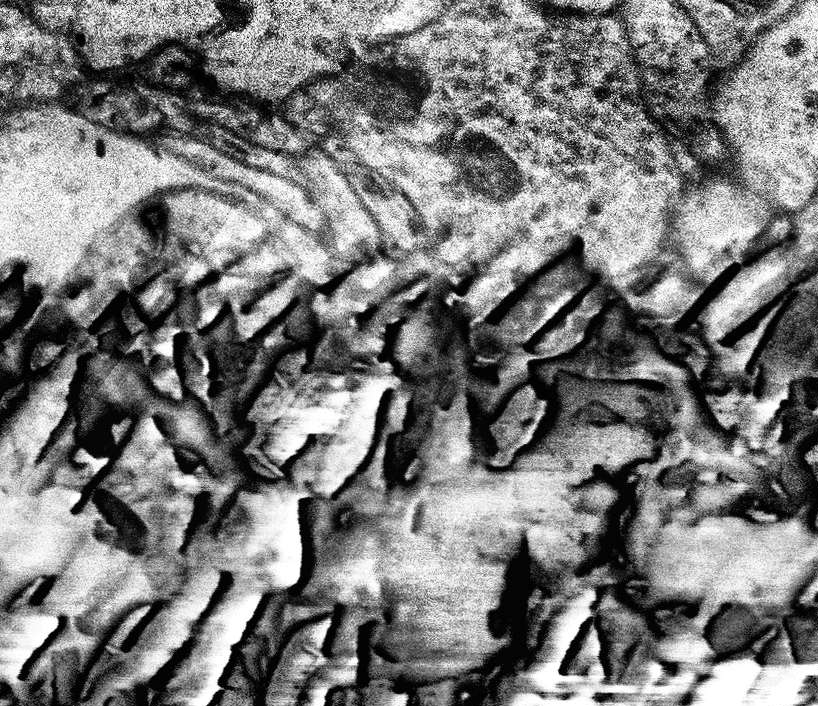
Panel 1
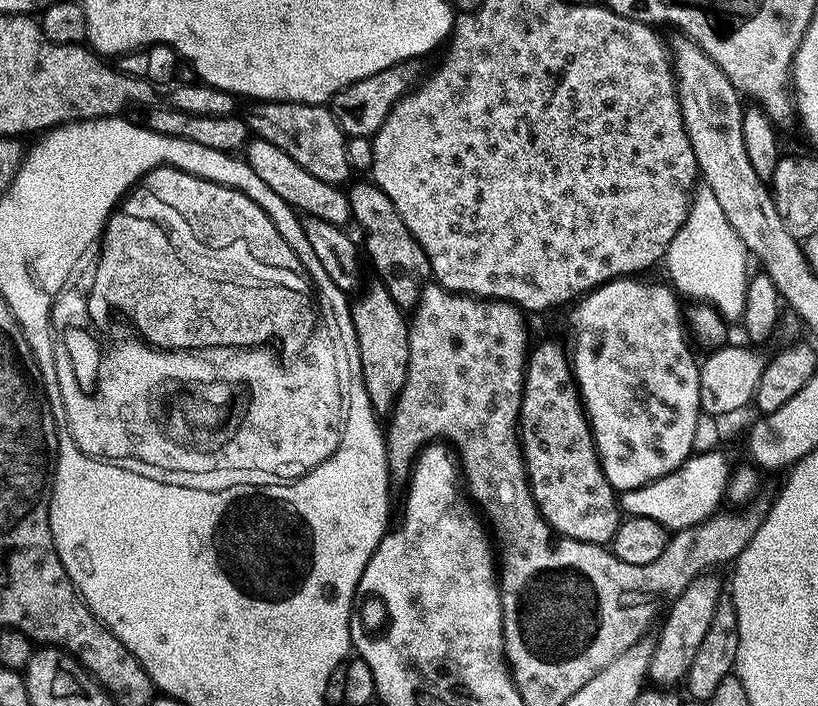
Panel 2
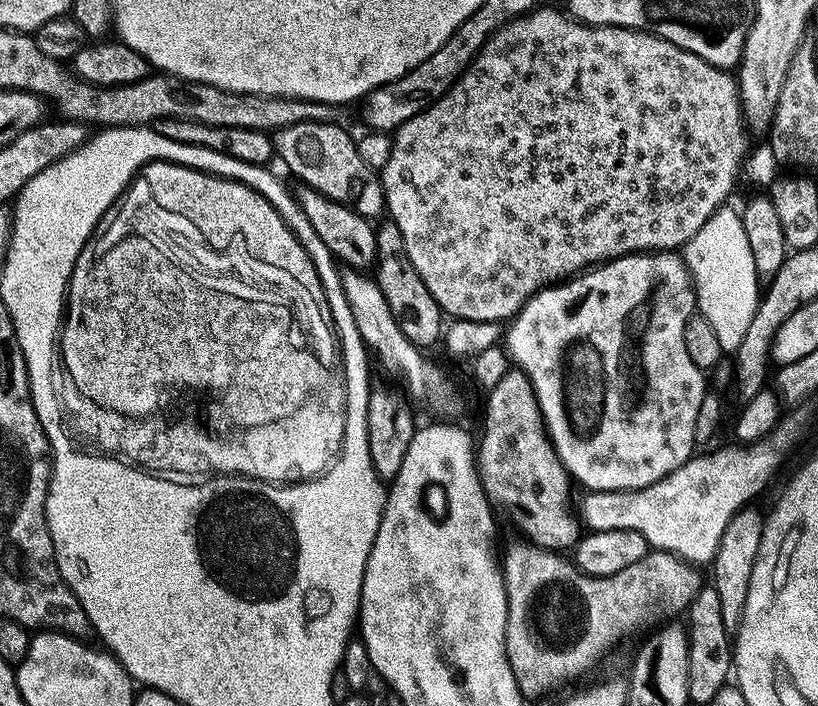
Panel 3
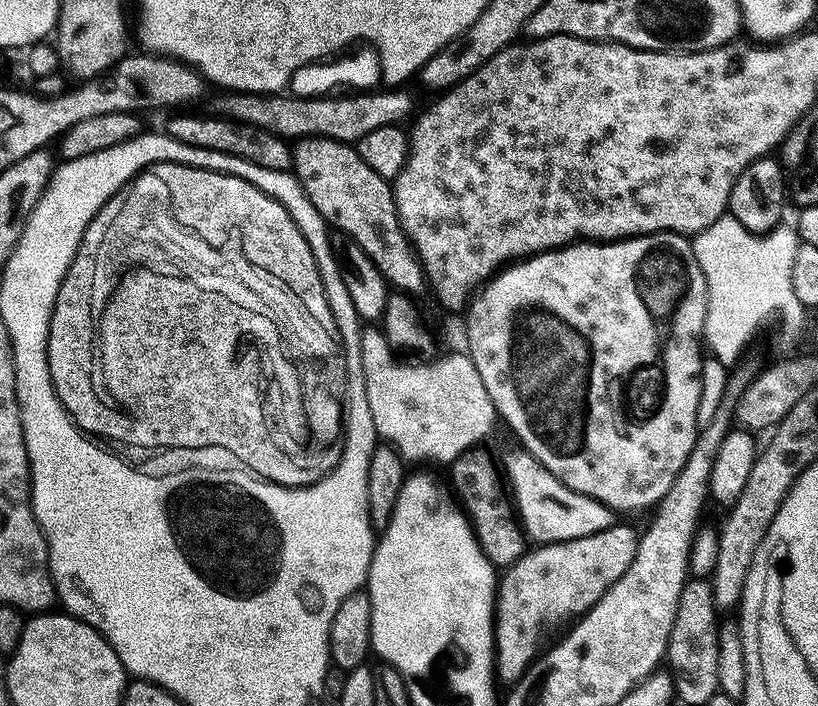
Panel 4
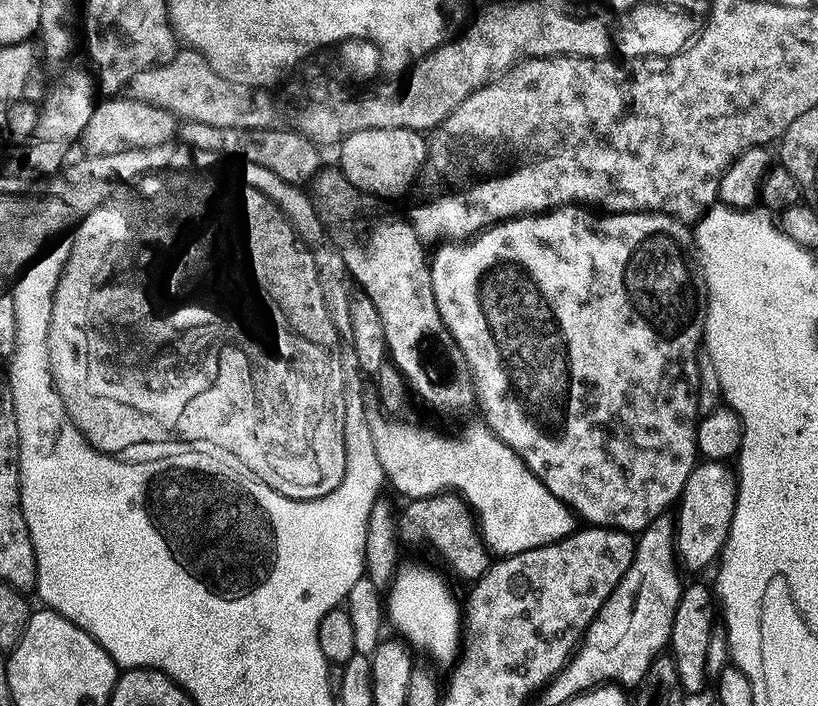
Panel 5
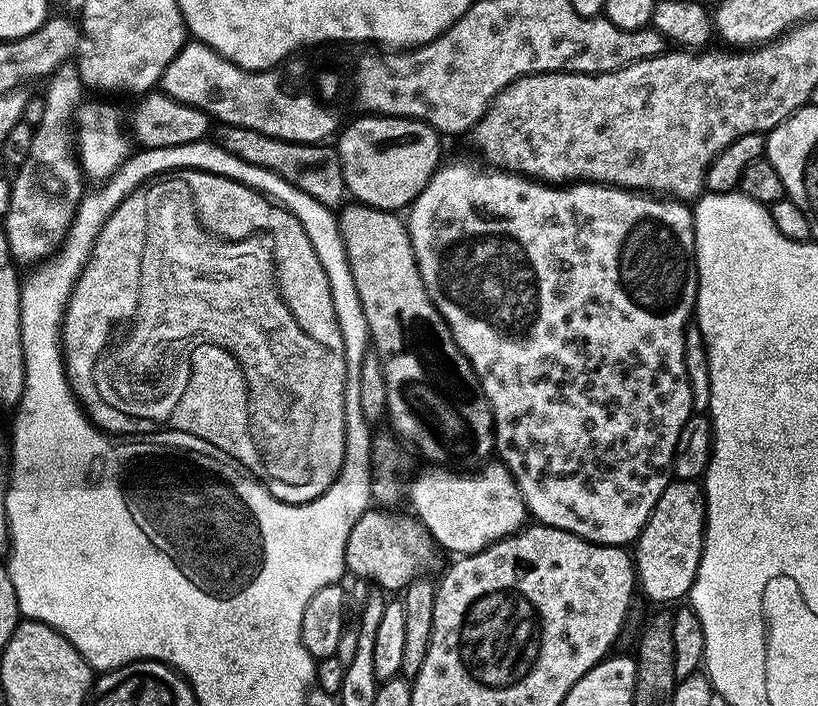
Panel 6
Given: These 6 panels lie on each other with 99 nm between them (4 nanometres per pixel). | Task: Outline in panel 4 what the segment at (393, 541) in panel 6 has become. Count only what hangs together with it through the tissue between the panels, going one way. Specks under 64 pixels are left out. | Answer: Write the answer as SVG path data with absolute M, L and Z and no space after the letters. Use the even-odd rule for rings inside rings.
M470 451L451 465L452 484L456 487L455 495L458 500L460 495L459 503L463 511L472 522L476 538L480 541L480 548L484 551L484 557L495 564L497 569L507 570L526 555L526 547L524 548L526 536L521 525L514 519L509 501L504 501L504 496L500 493L500 476L496 473L495 466L481 452Z

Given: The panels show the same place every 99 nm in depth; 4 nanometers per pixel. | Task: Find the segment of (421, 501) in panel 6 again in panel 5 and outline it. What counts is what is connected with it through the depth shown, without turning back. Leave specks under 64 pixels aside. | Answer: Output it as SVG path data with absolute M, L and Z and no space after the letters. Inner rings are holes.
M369 397L364 405L364 414L369 419L371 443L378 454L385 479L390 486L408 500L427 500L447 492L456 493L478 516L478 530L484 546L498 558L517 556L530 550L554 545L572 536L578 528L575 513L560 500L554 498L545 484L537 478L488 425L478 420L458 438L448 438L434 430L410 422L392 422L381 408L377 397Z

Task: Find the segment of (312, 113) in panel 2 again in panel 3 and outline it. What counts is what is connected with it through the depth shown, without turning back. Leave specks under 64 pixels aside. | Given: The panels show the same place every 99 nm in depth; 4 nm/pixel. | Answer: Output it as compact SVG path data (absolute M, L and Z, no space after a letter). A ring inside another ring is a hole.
M317 122L315 124L295 124L275 133L276 156L284 159L284 164L304 183L305 189L322 195L334 203L351 205L364 192L364 179L370 172L370 165L362 160L357 141L344 128L339 128L336 122Z

